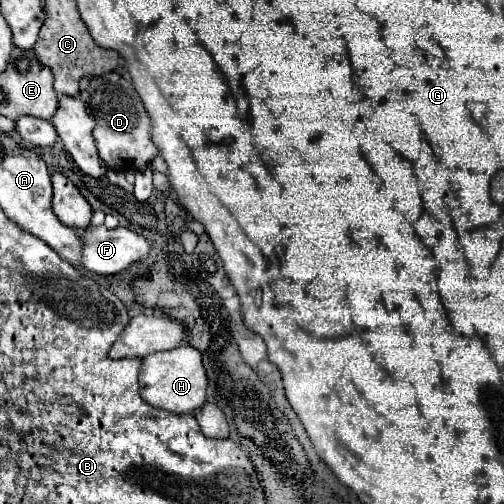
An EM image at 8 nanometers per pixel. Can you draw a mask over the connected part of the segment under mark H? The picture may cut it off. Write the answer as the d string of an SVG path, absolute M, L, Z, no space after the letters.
M182 344L168 352L156 352L144 356L138 374L138 384L140 384L142 400L146 400L154 408L168 410L174 414L190 414L206 402L204 394L208 388L208 378L202 366L202 356L190 344Z

